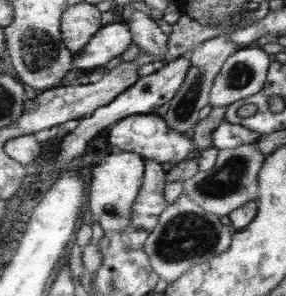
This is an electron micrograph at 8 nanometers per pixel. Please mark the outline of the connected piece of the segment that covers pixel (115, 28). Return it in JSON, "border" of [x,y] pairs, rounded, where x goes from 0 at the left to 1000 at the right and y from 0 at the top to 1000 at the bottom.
{"border":[[[437,64],[360,88],[287,176],[262,182],[259,247],[311,250],[339,223],[367,223],[385,203],[416,196],[465,145],[458,105]]]}

